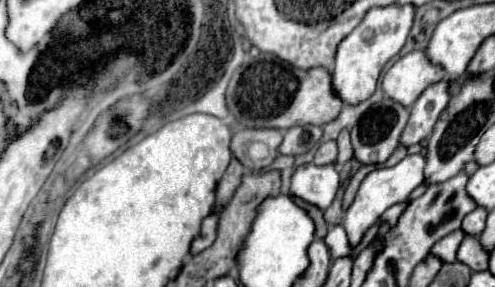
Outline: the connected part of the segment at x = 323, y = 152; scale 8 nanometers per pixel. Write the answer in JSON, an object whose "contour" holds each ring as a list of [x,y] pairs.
{"contour":[[[327,140],[327,142],[321,142],[317,152],[315,152],[315,164],[323,166],[323,164],[331,164],[337,160],[337,142],[335,140]]]}

